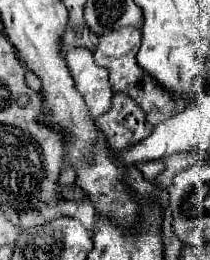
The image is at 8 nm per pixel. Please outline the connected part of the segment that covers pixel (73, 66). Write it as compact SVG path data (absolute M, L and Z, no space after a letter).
M75 47L73 51L65 51L63 59L75 81L77 91L81 93L89 109L89 117L97 119L99 115L103 115L103 111L109 111L113 91L107 79L107 69L95 65L93 51Z

